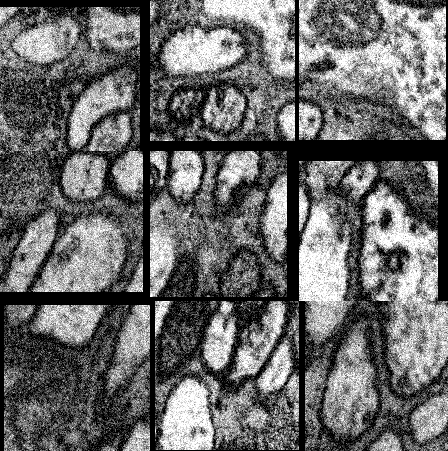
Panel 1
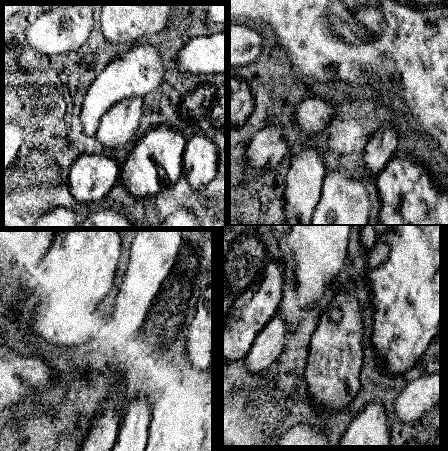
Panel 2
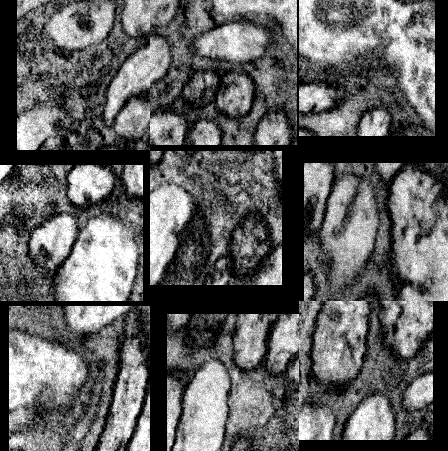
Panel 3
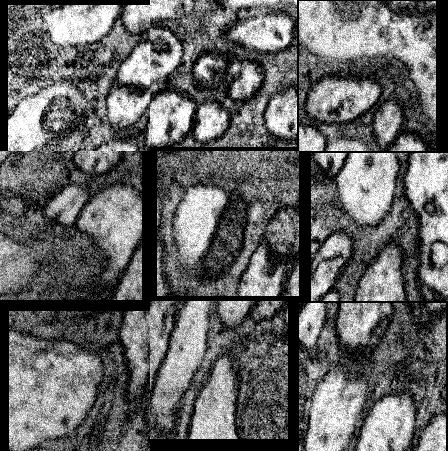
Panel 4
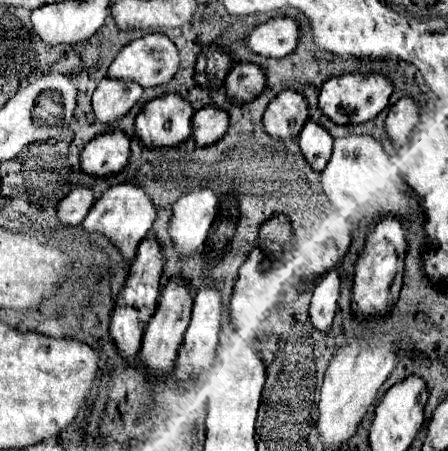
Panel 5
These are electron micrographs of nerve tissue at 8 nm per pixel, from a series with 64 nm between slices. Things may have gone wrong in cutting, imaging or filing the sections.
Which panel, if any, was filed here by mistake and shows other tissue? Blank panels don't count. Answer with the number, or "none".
none

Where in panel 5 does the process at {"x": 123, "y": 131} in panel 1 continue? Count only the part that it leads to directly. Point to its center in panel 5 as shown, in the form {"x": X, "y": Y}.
{"x": 113, "y": 98}

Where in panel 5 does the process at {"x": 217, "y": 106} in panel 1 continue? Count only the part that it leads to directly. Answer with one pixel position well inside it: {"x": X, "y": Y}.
{"x": 246, "y": 81}

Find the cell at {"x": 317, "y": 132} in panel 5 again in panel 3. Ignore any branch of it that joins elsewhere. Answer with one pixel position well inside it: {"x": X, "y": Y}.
{"x": 315, "y": 175}

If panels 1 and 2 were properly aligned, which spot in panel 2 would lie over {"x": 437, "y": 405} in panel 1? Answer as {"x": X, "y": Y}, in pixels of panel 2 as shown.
{"x": 416, "y": 393}

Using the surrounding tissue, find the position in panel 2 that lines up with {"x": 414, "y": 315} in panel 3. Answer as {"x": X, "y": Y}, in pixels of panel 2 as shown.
{"x": 415, "y": 315}

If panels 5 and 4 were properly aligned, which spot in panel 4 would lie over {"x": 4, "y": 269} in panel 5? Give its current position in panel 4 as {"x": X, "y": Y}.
{"x": 2, "y": 261}

